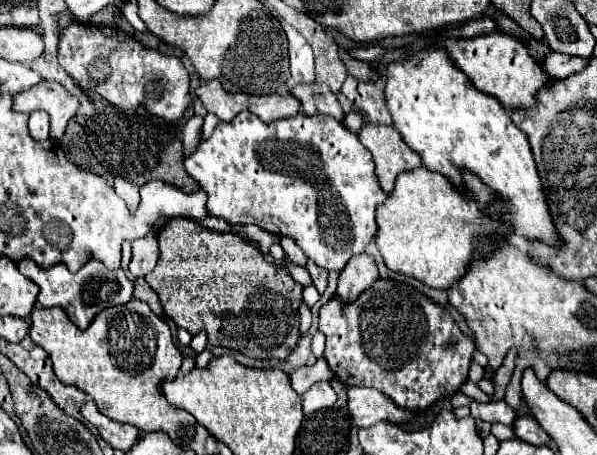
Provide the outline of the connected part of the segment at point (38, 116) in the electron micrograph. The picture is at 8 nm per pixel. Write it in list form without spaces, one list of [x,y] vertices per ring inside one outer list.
[[[32,112],[30,114],[30,136],[34,140],[48,140],[50,138],[50,116],[46,112]]]

